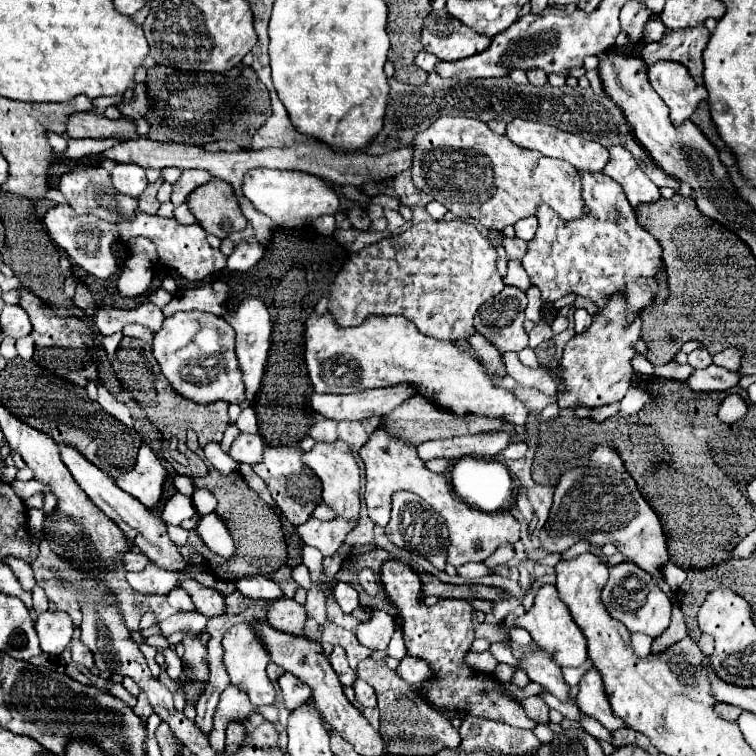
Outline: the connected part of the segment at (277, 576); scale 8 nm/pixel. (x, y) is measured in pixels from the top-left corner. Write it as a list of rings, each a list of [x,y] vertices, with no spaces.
[[[283,565],[277,573],[271,575],[271,579],[281,585],[281,589],[285,591],[285,597],[287,597],[287,599],[291,599],[291,597],[295,595],[295,591],[299,589],[299,585],[297,585],[297,583],[293,581],[293,577],[291,577],[291,567],[289,567],[289,565]]]

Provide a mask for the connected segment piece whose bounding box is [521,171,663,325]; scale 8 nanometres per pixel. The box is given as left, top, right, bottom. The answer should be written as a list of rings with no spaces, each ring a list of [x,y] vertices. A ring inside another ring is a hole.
[[[577,171],[583,183],[583,201],[587,207],[587,213],[573,221],[563,221],[553,209],[547,205],[537,207],[537,233],[527,243],[527,253],[523,257],[523,269],[527,271],[531,283],[541,291],[541,297],[545,303],[553,303],[563,295],[581,295],[595,301],[597,307],[605,307],[607,299],[615,293],[625,293],[625,305],[627,305],[627,323],[631,325],[639,311],[643,311],[647,305],[655,301],[655,295],[659,291],[657,273],[663,265],[661,261],[661,247],[655,241],[653,235],[649,235],[635,219],[633,207],[629,205],[621,185],[607,177],[605,173],[589,173],[589,171]]]

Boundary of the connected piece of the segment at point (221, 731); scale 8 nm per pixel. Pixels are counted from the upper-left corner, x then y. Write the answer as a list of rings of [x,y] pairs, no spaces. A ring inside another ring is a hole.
[[[229,685],[221,695],[219,703],[213,715],[213,731],[209,735],[209,743],[215,749],[217,755],[223,753],[223,739],[225,739],[225,729],[231,721],[245,721],[253,713],[263,713],[265,715],[267,707],[255,707],[251,705],[249,697],[235,685]]]

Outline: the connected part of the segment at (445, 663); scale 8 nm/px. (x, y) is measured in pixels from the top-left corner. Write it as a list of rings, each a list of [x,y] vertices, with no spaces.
[[[385,561],[381,567],[381,583],[387,597],[399,609],[403,617],[403,637],[407,645],[407,655],[419,657],[429,663],[433,679],[423,683],[425,699],[439,711],[455,711],[461,717],[487,717],[493,721],[503,721],[507,725],[517,725],[521,729],[535,729],[537,723],[527,717],[521,703],[505,693],[497,677],[485,675],[485,681],[475,681],[475,671],[465,663],[473,637],[471,615],[473,609],[461,599],[439,599],[435,606],[427,606],[421,601],[421,581],[419,575],[401,561]]]

